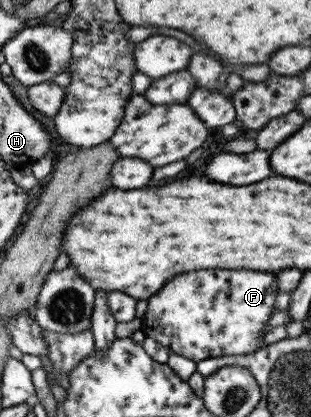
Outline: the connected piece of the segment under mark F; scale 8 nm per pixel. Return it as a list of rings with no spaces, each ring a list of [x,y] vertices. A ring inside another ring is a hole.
[[[205,269],[179,274],[147,300],[148,306],[141,318],[140,329],[146,337],[155,339],[165,347],[169,354],[182,355],[191,361],[253,353],[264,343],[263,329],[274,313],[278,292],[277,276],[272,272]]]

